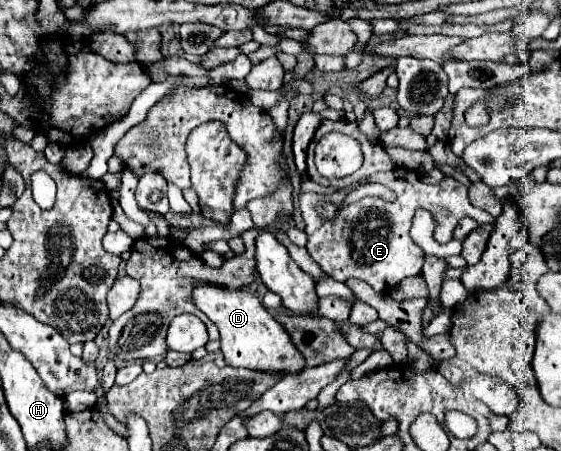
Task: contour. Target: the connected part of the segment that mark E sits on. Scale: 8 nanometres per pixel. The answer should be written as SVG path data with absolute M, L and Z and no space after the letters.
M395 167L385 171L385 185L395 193L395 201L385 201L379 197L365 197L351 205L341 205L335 219L323 219L319 215L321 197L317 193L301 193L299 207L305 221L307 251L313 261L333 279L345 281L357 277L367 281L375 291L385 293L397 287L405 277L421 275L425 263L425 253L411 241L409 227L417 207L425 207L437 219L435 239L441 243L451 241L453 229L463 217L471 217L477 223L493 223L495 219L483 209L469 203L467 187L463 187L453 177L443 177L441 183L423 183L421 177L405 167Z

